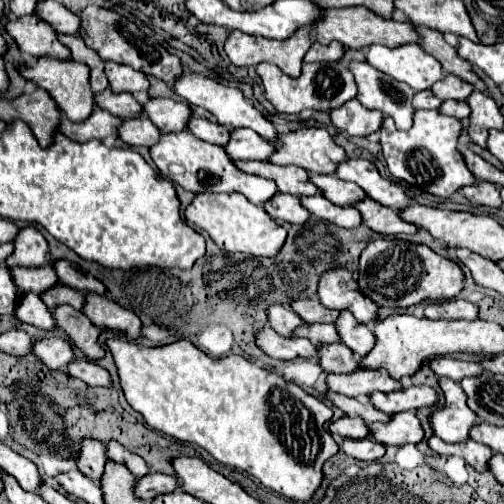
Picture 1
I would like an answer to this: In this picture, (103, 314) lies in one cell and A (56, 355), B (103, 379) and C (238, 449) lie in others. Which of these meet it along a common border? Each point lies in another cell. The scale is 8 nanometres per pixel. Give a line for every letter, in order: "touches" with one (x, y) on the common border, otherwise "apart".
A: apart
B: apart
C: touches (126, 338)

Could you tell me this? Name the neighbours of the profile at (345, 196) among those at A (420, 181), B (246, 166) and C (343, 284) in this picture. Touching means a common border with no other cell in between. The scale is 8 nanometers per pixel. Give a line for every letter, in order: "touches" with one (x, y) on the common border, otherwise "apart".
A: apart
B: touches (313, 184)
C: apart

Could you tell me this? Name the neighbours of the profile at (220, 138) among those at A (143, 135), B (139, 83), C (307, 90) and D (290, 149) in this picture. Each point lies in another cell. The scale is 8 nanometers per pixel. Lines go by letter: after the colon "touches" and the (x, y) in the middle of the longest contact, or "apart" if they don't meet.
A: apart
B: apart
C: apart
D: apart

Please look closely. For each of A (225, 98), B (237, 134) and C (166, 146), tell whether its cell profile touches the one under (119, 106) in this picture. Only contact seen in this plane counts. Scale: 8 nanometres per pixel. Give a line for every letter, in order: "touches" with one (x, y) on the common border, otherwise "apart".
A: apart
B: apart
C: apart

